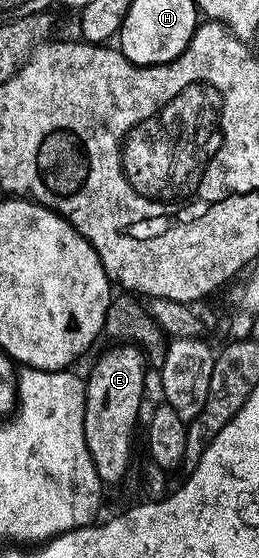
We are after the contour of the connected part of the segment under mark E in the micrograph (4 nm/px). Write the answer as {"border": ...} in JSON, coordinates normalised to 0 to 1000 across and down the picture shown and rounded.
{"border":[[[432,618],[432,624],[355,658],[355,674],[336,674],[324,697],[324,781],[332,805],[347,805],[347,826],[378,844],[390,867],[448,866],[494,844],[510,830],[510,776],[525,749],[541,744],[541,720],[556,715],[556,658],[564,645],[537,622]]]}

